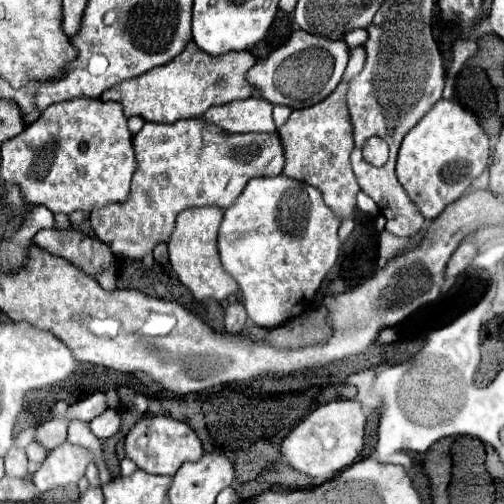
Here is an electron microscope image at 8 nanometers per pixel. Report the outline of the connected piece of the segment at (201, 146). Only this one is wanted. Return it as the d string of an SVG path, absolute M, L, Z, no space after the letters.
M179 120L177 124L159 124L145 122L139 134L133 138L135 156L139 168L133 176L131 196L125 204L109 204L109 208L101 208L101 212L93 212L91 226L95 236L113 248L113 254L127 256L133 260L143 260L145 254L153 252L159 242L167 242L173 228L175 218L185 208L193 206L221 206L229 208L237 196L243 192L247 182L257 176L275 176L283 172L285 166L285 150L277 132L263 134L227 134L213 124L197 120Z

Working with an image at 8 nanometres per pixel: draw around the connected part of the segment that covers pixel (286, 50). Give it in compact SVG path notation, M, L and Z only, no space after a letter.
M295 30L287 44L277 48L267 56L267 60L257 62L249 74L247 80L261 92L265 100L271 104L283 104L293 110L307 108L323 98L327 98L337 84L343 78L345 66L349 58L349 48L345 40L329 40L323 36L309 34L305 30Z

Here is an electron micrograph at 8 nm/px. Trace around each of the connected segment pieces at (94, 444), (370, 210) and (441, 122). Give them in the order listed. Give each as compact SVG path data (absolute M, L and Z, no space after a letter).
M73 420L69 424L69 436L67 436L67 440L71 444L89 448L93 454L99 454L99 450L101 450L101 440L89 430L89 424L81 422L81 420Z
M359 192L359 194L357 194L357 206L359 206L359 210L363 210L363 212L367 212L367 214L371 214L371 216L377 216L377 214L379 214L377 204L375 204L365 192Z
M441 98L405 136L397 160L397 178L407 188L411 200L421 208L421 214L427 220L435 220L445 206L463 196L471 180L481 176L487 162L489 136L477 118L461 104Z

